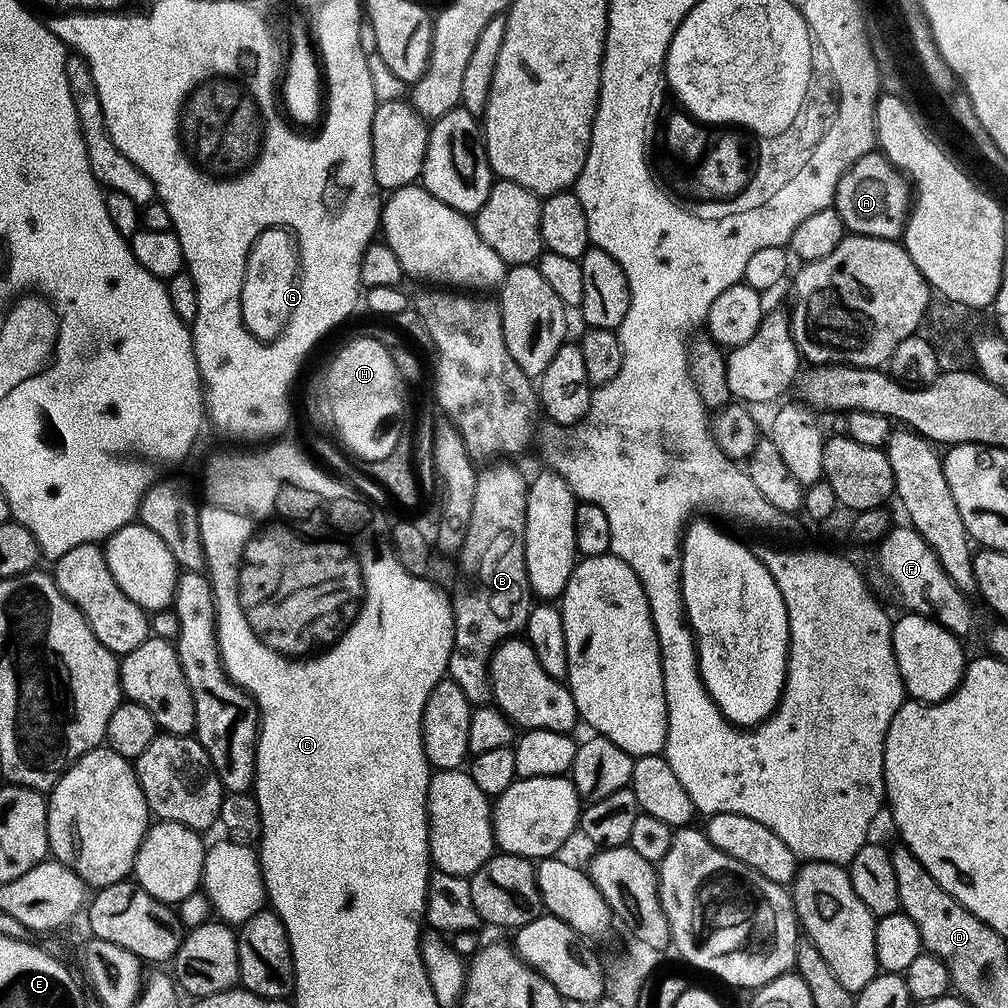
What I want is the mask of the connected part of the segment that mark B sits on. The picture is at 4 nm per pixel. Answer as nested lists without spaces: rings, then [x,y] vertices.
[[[488,462],[476,473],[474,506],[470,509],[470,526],[466,526],[464,541],[458,553],[460,573],[456,585],[450,591],[452,609],[452,638],[448,653],[447,679],[453,680],[466,694],[469,705],[484,706],[492,700],[492,687],[488,681],[488,662],[492,651],[503,640],[511,640],[523,633],[528,612],[534,597],[528,586],[526,554],[524,553],[524,531],[526,530],[526,494],[529,481],[515,468],[512,462]]]

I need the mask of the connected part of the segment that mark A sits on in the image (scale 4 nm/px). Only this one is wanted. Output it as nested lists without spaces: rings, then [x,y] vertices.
[[[873,150],[867,152],[862,158],[858,158],[848,170],[840,175],[840,181],[836,187],[834,207],[849,233],[858,236],[873,236],[883,240],[899,241],[904,235],[904,225],[908,222],[910,184],[901,173],[893,168],[892,163],[885,158],[883,152]]]

